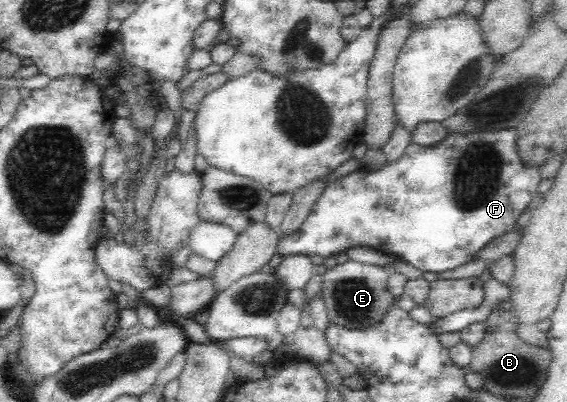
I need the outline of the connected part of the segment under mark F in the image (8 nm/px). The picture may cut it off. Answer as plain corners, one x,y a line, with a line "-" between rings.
510,128
506,131
484,131
484,133
468,133
468,135
458,135
457,133
448,133
446,141
434,145
434,147
426,147
411,142
406,149
406,154
402,155
398,161
387,163
384,169
380,171
366,171
362,168
354,169
352,173
344,175
332,182
327,182
326,187
320,192
318,199
313,203
312,209
309,211
306,221
302,223
298,231
294,231
294,235
290,237
280,237
278,241
278,249
276,251
281,255
305,254
311,258
321,261
322,259
336,255
338,252
346,251
354,246
368,246
376,249
376,251
386,253
394,258
402,259
406,263
410,263
412,267
421,269
423,272
432,271
434,273
442,273
448,269
454,269
464,263
472,261
492,239
504,235
505,233
516,228
516,221
524,213
524,210
530,201
534,199
536,191
538,191
538,183
542,181
538,166
530,166
521,162
518,157
515,146
515,129

